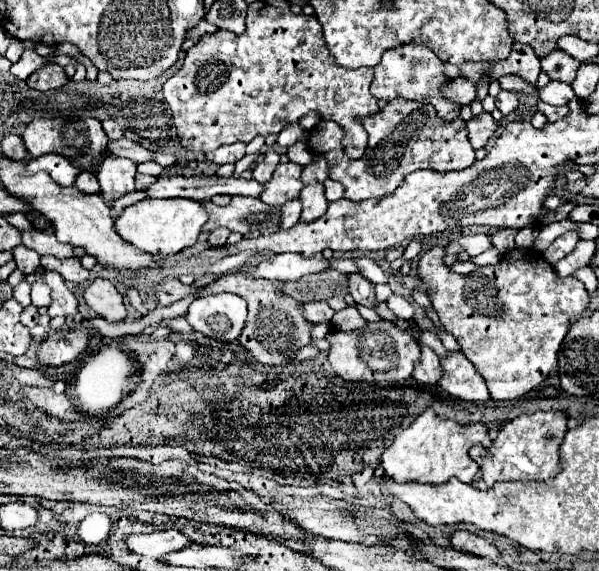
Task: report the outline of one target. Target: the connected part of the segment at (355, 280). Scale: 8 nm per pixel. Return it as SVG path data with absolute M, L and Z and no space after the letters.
M350 273L348 275L348 291L350 291L350 295L354 297L356 303L374 309L384 319L396 321L396 317L390 313L390 309L386 307L386 303L378 303L378 299L374 295L374 285L370 281L366 281L360 273Z

